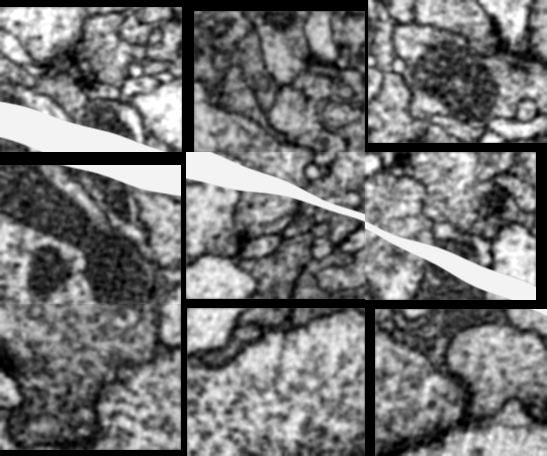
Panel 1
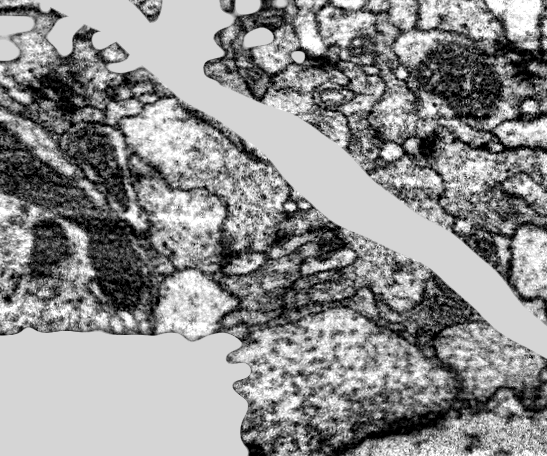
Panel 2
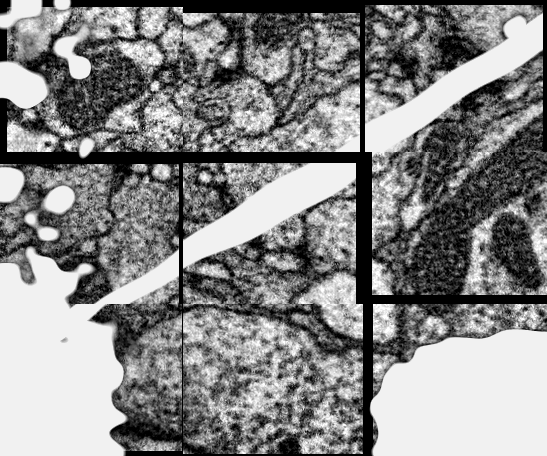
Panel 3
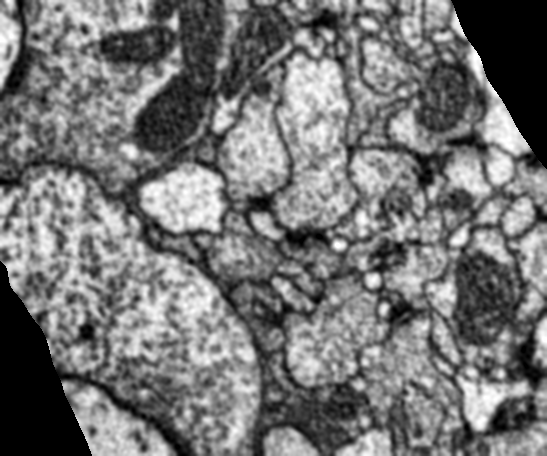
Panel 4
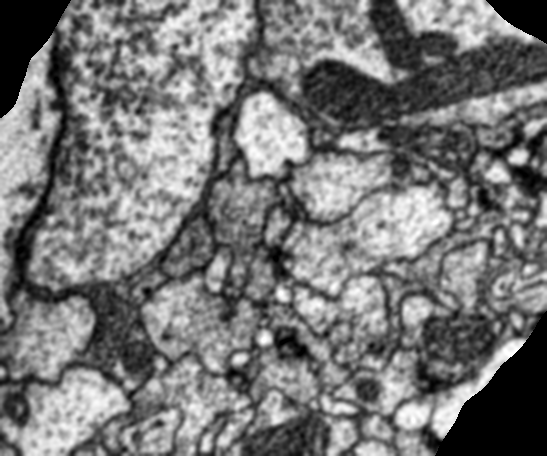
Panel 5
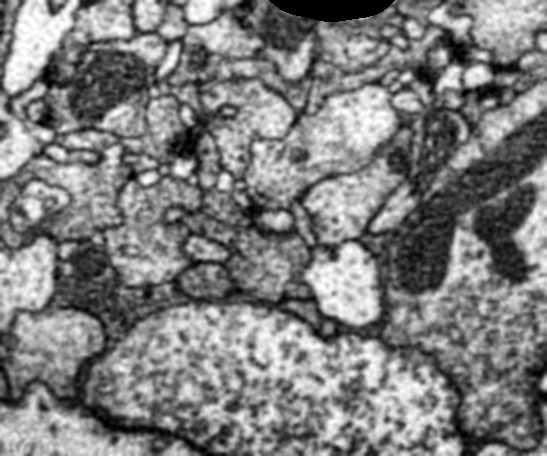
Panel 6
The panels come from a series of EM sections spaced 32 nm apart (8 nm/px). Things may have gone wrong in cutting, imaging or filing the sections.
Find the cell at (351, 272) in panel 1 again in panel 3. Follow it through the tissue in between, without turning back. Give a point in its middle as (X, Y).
(136, 256)

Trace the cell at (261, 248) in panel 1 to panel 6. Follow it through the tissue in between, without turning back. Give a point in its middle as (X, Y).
(279, 221)

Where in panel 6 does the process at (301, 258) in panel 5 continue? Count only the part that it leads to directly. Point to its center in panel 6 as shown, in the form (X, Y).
(350, 128)

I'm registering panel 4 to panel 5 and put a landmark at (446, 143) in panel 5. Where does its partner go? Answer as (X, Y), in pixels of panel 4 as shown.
(258, 36)

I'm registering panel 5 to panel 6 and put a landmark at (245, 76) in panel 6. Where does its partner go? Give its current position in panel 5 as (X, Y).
(380, 340)

